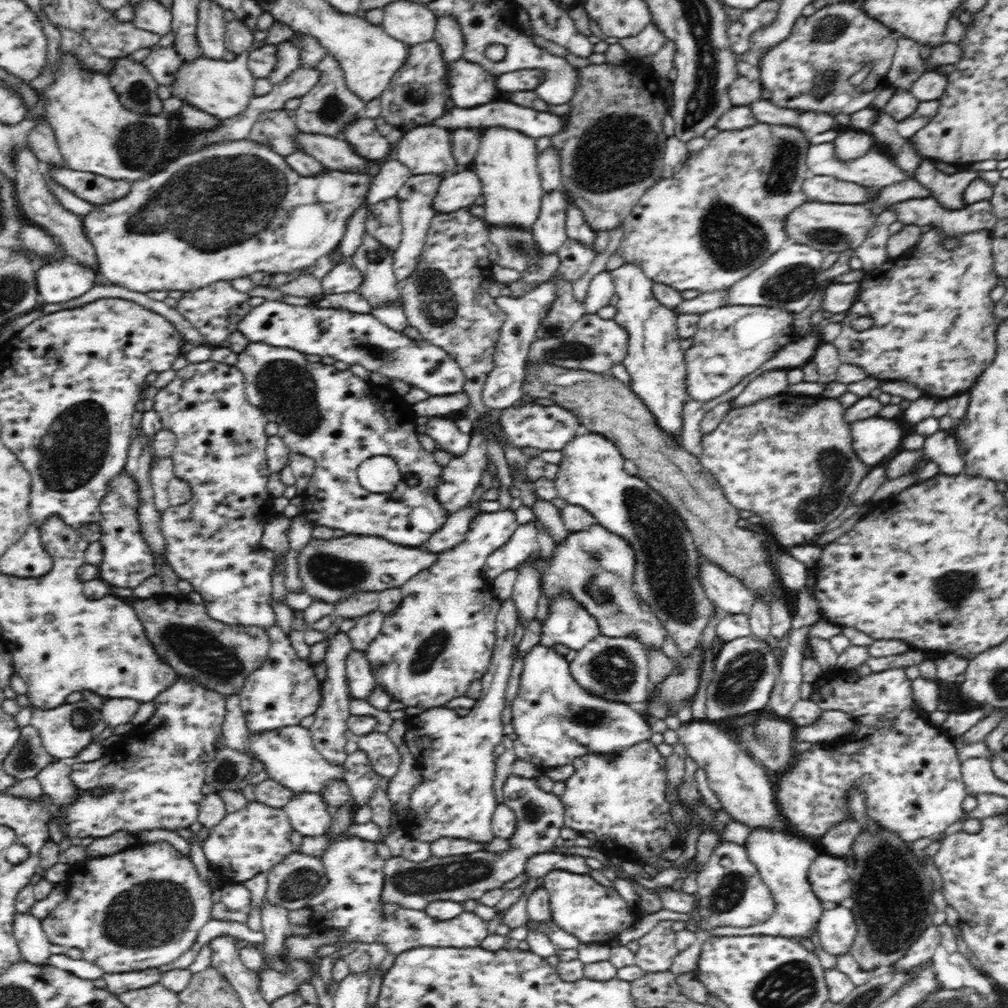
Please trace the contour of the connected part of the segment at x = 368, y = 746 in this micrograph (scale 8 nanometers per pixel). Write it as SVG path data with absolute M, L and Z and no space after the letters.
M370 732L358 738L358 748L368 754L372 769L381 776L391 779L401 763L397 746L380 732Z

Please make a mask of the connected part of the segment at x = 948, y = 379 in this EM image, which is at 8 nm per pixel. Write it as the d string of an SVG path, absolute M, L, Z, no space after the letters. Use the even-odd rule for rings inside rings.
M928 228L924 229L920 240L915 245L916 250L908 254L900 255L896 259L888 259L884 264L876 266L871 271L865 271L864 278L859 284L859 293L856 302L847 310L847 316L841 321L841 332L836 340L833 340L832 344L836 344L838 352L840 352L840 360L844 364L856 364L864 370L868 370L866 374L874 374L872 378L880 378L880 380L900 380L900 378L908 378L908 380L902 380L902 382L909 382L915 384L925 394L925 396L931 396L935 399L945 399L947 397L954 397L959 393L967 391L978 378L980 374L984 372L985 368L988 368L988 364L992 364L994 356L996 354L996 330L1002 322L1001 318L994 315L994 304L990 298L990 292L993 288L996 288L996 282L998 282L998 275L993 267L992 258L992 240L993 236L990 230L981 230L971 233L966 233L964 236L960 236L960 244L957 245L955 250L948 250L943 245L943 236L940 233L940 229ZM870 316L874 320L874 326L866 332L856 332L856 330L850 330L850 322L854 320L854 317ZM854 342L860 342L862 346L860 348L852 348Z

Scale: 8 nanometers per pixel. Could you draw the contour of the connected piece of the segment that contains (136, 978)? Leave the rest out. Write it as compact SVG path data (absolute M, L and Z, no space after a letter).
M148 968L133 972L105 973L101 978L106 981L108 989L112 994L119 995L124 991L146 988L160 983L164 973L158 968Z

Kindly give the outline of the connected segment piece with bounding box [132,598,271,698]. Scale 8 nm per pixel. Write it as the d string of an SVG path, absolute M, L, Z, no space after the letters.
M152 598L132 602L132 608L142 621L145 635L157 655L175 670L178 677L191 676L197 684L224 698L239 696L244 689L244 680L268 658L271 642L266 627L221 623L207 613L204 604L182 598L179 603L176 599L160 603Z

